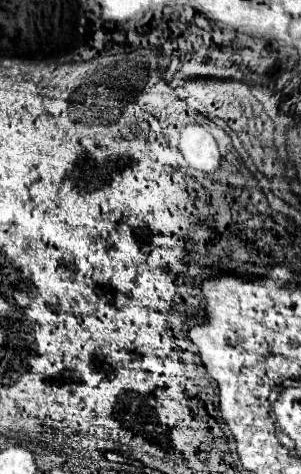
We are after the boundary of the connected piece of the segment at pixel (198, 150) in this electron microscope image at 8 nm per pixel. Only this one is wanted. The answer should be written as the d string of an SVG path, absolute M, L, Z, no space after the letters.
M190 124L182 130L178 148L184 154L186 162L200 172L216 172L222 164L218 142L210 136L208 130L198 124Z

